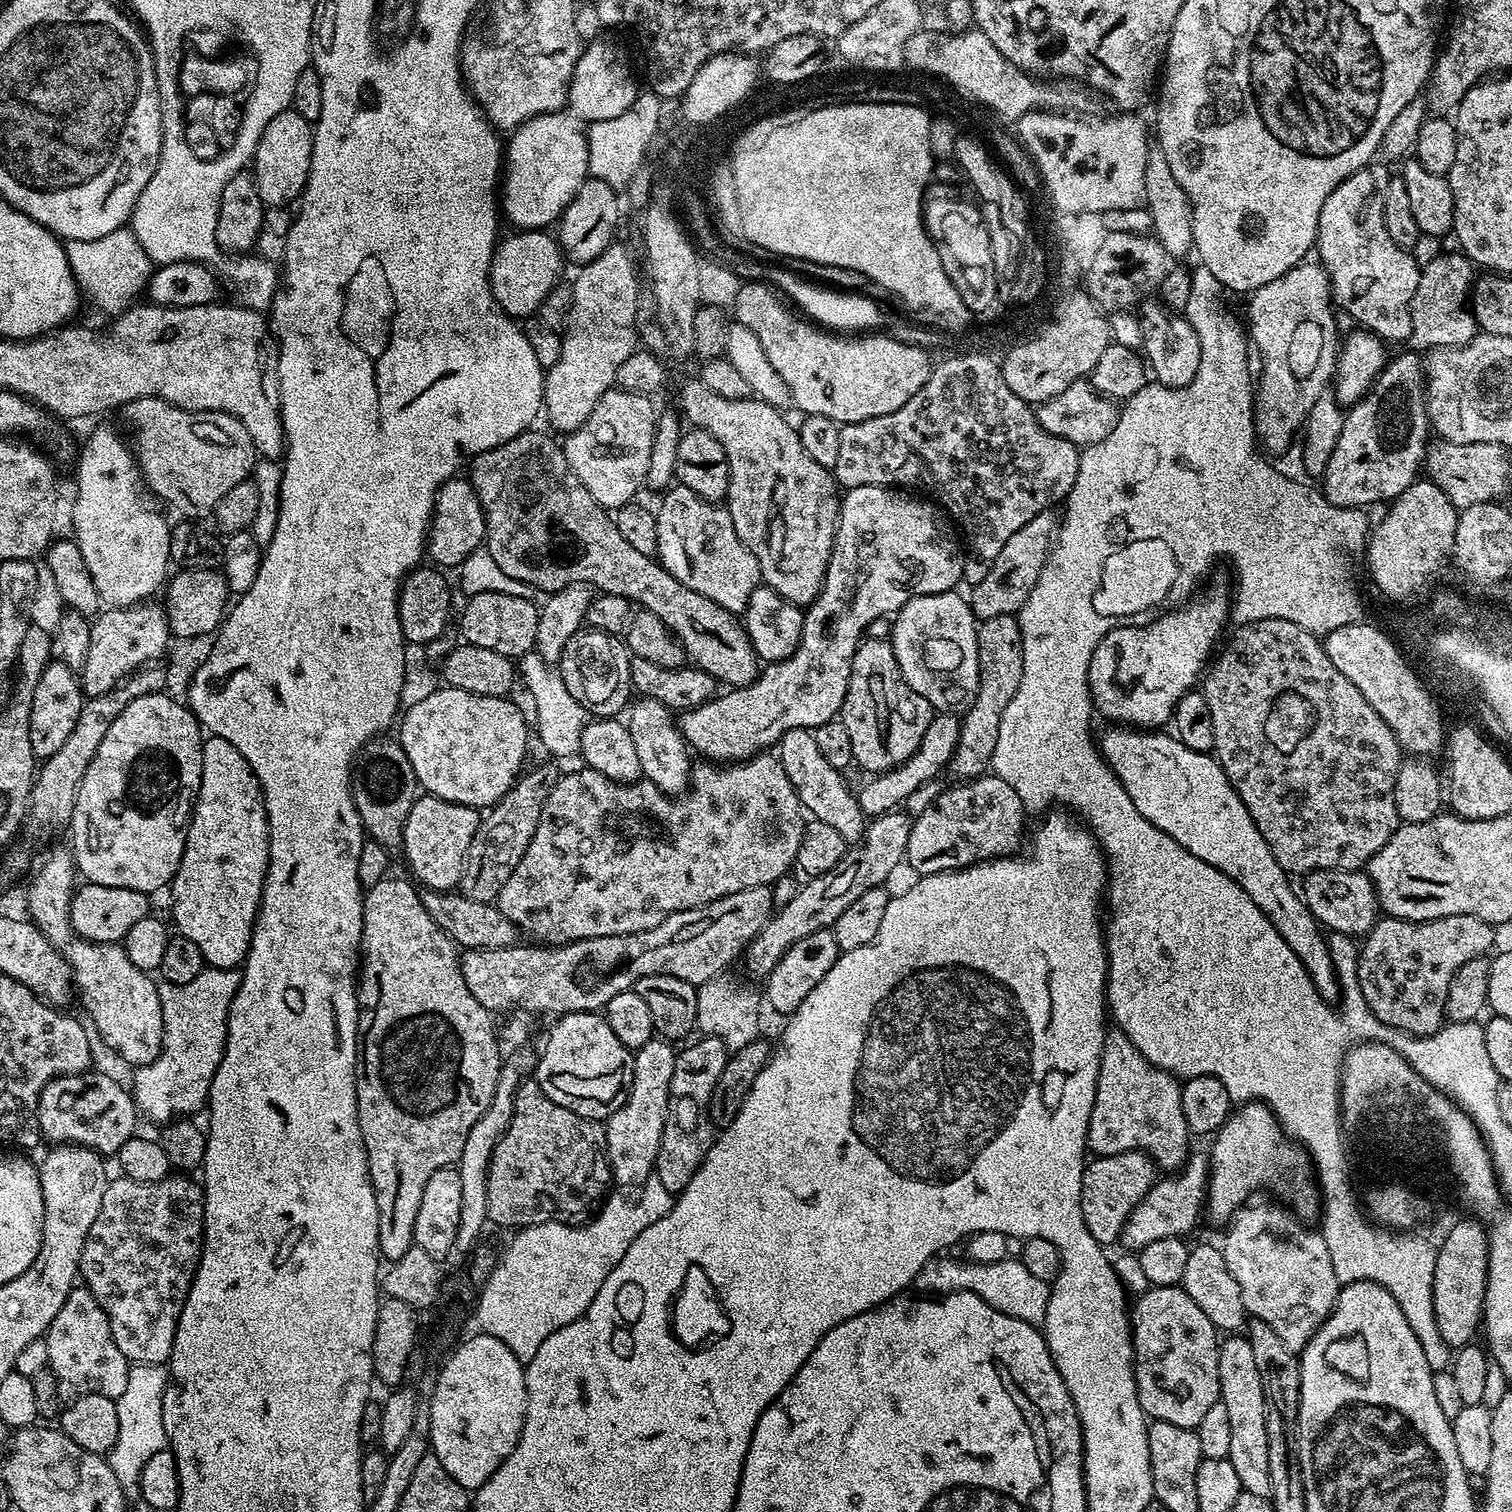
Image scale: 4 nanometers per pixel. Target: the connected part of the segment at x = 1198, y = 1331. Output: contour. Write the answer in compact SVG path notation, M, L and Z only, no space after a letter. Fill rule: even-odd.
M1149 1287L1147 1291L1137 1304L1135 1301L1132 1312L1133 1321L1143 1326L1133 1333L1133 1368L1139 1404L1149 1419L1194 1430L1220 1399L1218 1329L1183 1287Z

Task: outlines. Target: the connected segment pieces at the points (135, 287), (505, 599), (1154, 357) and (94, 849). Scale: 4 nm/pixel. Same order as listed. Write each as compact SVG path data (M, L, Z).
M128 226L114 230L114 234L106 234L106 238L67 241L66 251L81 293L87 299L89 296L102 311L111 314L123 312L126 305L135 301L135 296L147 289L154 271L152 259L146 250L142 250L138 238Z
M474 594L463 601L464 613L460 616L460 632L465 641L474 646L483 646L485 650L494 650L497 654L519 658L536 647L538 638L538 618L540 608L526 598L514 598L514 594Z
M1148 300L1138 308L1138 321L1140 320L1138 336L1142 346L1144 342L1142 352L1151 375L1152 372L1156 375L1153 376L1155 383L1165 384L1168 388L1181 388L1194 382L1194 374L1198 374L1202 358L1202 350L1198 346L1198 334L1194 334L1190 322L1184 319L1183 315L1173 314L1166 303L1156 300Z
M155 692L134 698L134 702L110 722L106 738L98 745L98 754L94 754L90 766L86 766L86 774L76 791L70 851L79 875L87 883L155 894L159 888L167 889L171 885L172 877L180 868L192 806L200 791L205 737L200 721L187 703L180 701L179 704L168 695Z

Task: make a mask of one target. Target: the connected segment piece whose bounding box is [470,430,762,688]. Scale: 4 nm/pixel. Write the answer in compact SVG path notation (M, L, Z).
M529 430L518 434L514 438L510 438L510 442L506 442L497 448L491 448L485 452L480 452L472 457L470 461L470 479L474 490L478 494L478 502L484 511L484 539L486 547L490 550L490 555L494 557L494 562L498 562L498 566L502 566L505 574L510 574L510 578L518 578L518 582L526 582L533 584L541 593L551 594L568 587L571 584L588 584L593 590L600 594L618 594L628 600L630 604L636 605L641 609L658 614L658 618L662 618L662 622L670 629L673 636L680 641L684 648L687 659L691 661L695 667L701 668L703 672L709 672L713 678L721 685L731 686L732 688L744 688L747 684L755 682L756 677L762 671L761 661L758 659L756 650L748 637L747 630L744 629L743 623L733 613L727 612L722 606L718 606L718 602L712 602L705 595L698 594L697 591L690 590L688 586L683 586L682 582L678 582L669 571L667 571L660 562L653 556L641 554L634 546L627 542L626 538L622 538L622 534L618 534L618 526L615 519L610 515L609 509L604 508L598 502L594 502L594 497L590 495L590 490L586 490L586 486L582 486L582 482L578 478L578 474L574 474L574 470L570 466L570 462L566 462L566 454L563 447L559 443L556 444L544 432L536 432L537 430Z

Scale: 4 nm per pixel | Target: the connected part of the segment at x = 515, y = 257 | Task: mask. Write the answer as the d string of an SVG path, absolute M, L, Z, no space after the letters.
M516 230L513 233L513 236L505 235L497 243L488 281L501 312L513 318L532 318L539 313L550 290L561 283L566 257L559 239L553 233L551 236L551 231Z

